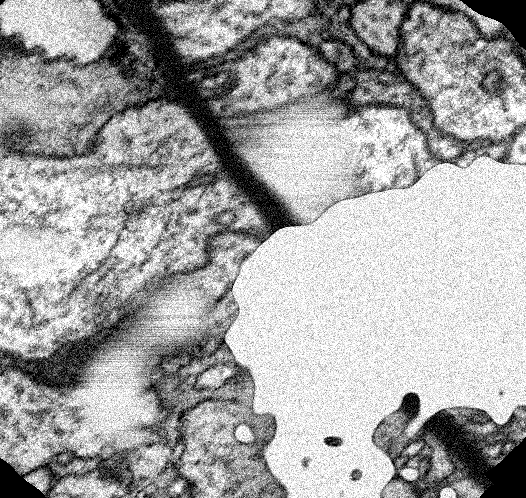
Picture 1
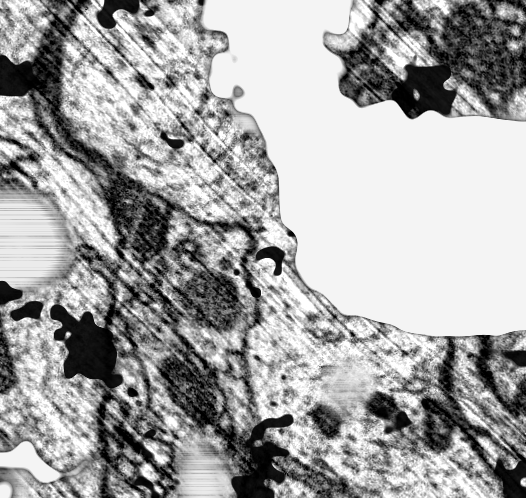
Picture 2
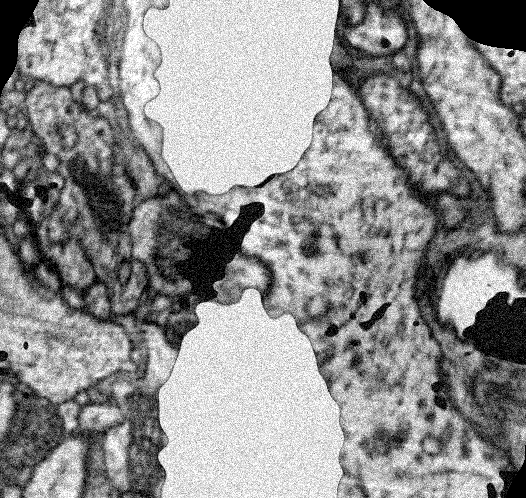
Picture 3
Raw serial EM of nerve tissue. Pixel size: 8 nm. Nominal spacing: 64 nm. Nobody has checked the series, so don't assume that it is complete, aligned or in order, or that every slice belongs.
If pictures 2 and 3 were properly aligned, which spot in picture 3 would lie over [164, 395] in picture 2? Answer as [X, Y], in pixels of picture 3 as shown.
[88, 237]

